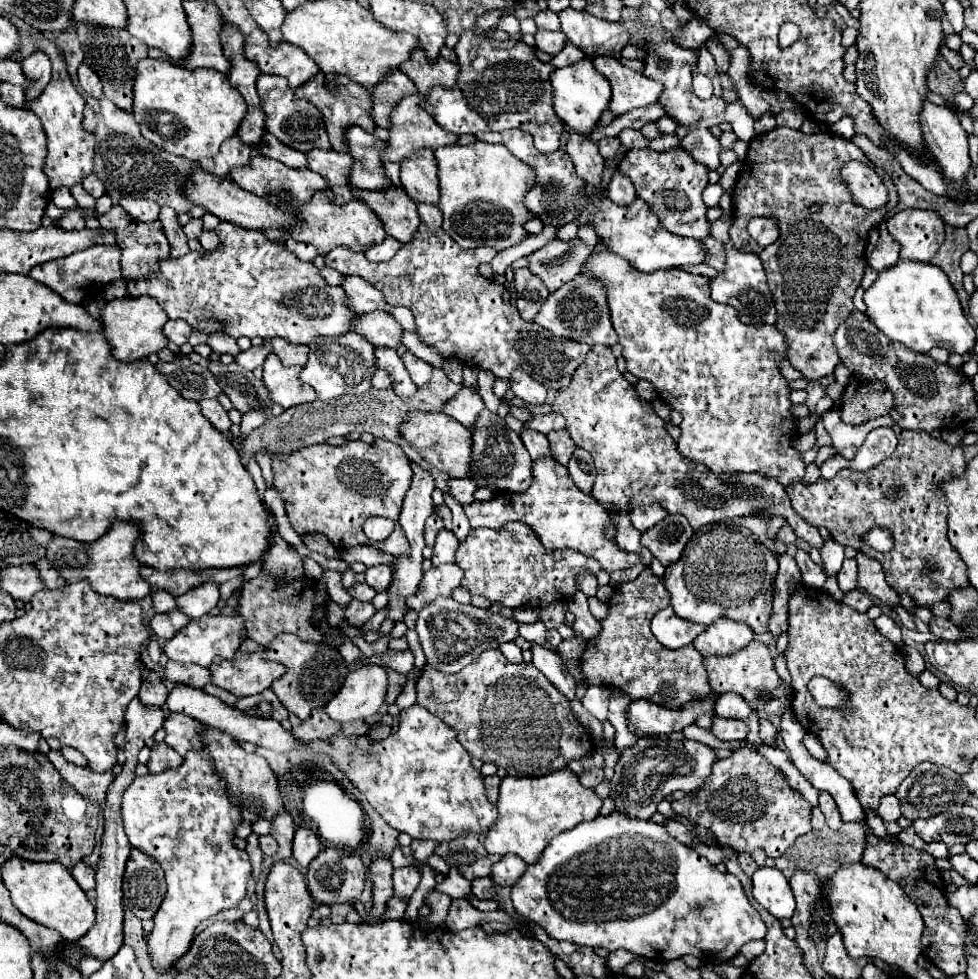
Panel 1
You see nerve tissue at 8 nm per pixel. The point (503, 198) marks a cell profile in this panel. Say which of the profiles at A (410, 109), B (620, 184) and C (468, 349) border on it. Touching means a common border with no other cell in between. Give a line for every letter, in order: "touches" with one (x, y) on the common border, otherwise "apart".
A: touches (444, 146)
B: apart
C: touches (456, 241)

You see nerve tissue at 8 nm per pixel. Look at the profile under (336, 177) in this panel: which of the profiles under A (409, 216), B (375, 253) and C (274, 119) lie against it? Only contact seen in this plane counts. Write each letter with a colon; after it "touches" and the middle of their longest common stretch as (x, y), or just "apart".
A: touches (352, 193)
B: apart
C: touches (319, 147)

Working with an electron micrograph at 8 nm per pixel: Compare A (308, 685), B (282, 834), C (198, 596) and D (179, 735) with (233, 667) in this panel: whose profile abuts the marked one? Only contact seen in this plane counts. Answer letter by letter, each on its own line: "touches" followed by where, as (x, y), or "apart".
A: touches (277, 662)
B: apart
C: apart
D: apart

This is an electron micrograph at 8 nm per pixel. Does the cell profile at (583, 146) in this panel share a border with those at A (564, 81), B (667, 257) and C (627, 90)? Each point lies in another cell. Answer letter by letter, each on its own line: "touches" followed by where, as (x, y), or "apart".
A: touches (576, 132)
B: touches (574, 167)
C: apart

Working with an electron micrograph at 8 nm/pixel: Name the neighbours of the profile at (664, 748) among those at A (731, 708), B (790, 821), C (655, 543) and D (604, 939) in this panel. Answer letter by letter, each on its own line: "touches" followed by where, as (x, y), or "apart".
A: apart
B: touches (706, 779)
C: apart
D: touches (632, 816)

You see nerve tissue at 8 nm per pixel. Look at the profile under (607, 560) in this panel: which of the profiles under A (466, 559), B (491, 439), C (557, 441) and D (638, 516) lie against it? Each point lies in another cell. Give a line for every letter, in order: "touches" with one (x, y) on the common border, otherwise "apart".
A: touches (540, 539)
B: touches (526, 488)
C: touches (558, 461)
D: apart

